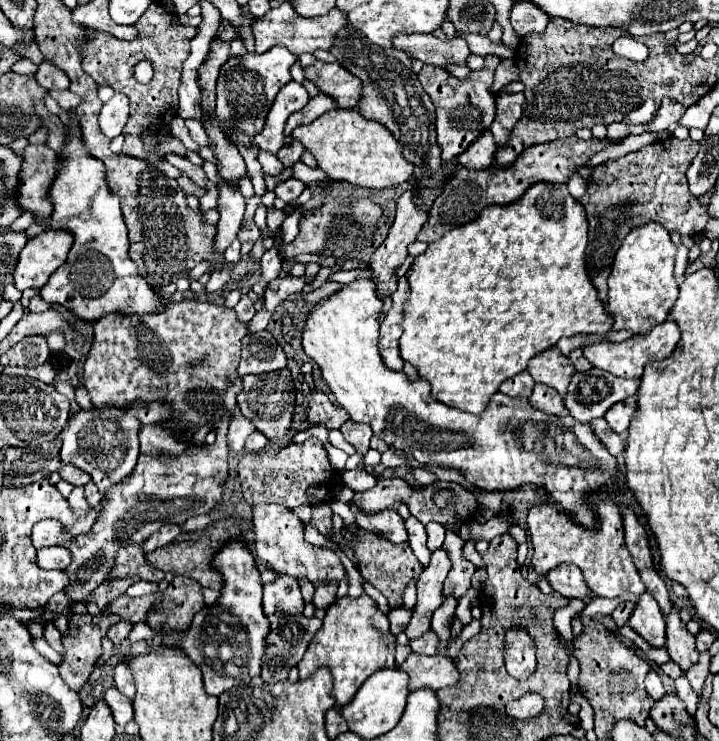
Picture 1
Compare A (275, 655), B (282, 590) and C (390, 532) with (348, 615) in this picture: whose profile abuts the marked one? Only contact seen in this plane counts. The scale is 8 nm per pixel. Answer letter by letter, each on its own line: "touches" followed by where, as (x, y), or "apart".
A: touches (308, 643)
B: apart
C: apart

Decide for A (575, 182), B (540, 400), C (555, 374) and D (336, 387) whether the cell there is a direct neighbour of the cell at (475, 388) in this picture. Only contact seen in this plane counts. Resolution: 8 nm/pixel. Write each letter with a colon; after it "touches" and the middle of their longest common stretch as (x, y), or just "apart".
A: touches (571, 194)
B: apart
C: touches (538, 354)
D: touches (454, 407)

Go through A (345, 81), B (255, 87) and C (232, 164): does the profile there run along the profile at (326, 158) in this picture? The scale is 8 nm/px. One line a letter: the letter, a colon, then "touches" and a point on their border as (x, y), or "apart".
A: touches (346, 109)
B: apart
C: apart

